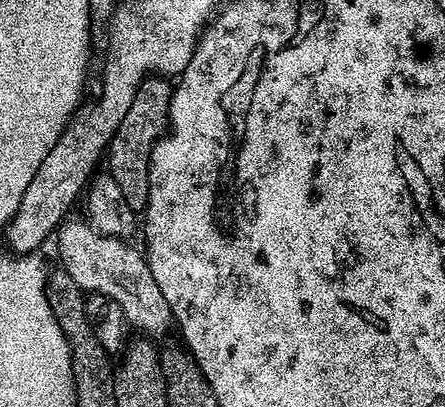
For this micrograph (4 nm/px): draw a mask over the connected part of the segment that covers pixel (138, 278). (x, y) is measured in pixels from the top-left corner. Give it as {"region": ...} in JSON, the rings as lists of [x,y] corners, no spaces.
{"region":[[[81,218],[82,220],[70,219],[61,222],[58,228],[60,259],[64,262],[64,267],[68,270],[69,277],[84,290],[84,293],[105,295],[114,301],[118,301],[118,305],[122,305],[124,310],[125,320],[133,328],[136,326],[140,330],[137,332],[143,333],[145,336],[156,337],[152,335],[162,334],[168,326],[171,328],[174,323],[172,311],[166,305],[166,297],[162,297],[162,289],[158,289],[158,281],[154,281],[152,271],[148,268],[147,258],[141,252],[139,255],[130,244],[123,243],[125,241],[123,238],[104,234],[104,232],[96,230],[91,222],[85,221],[83,218]]]}

